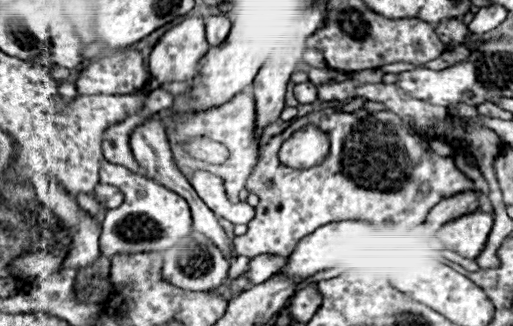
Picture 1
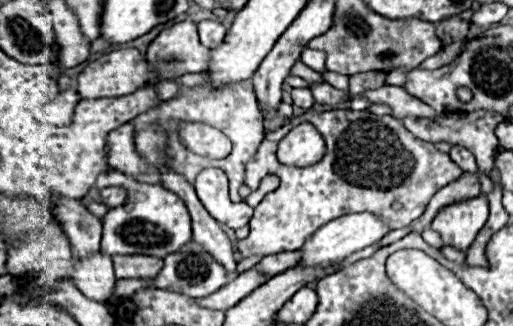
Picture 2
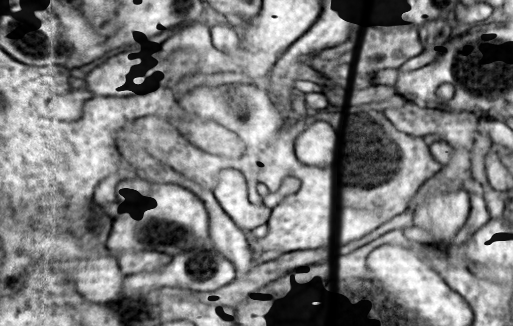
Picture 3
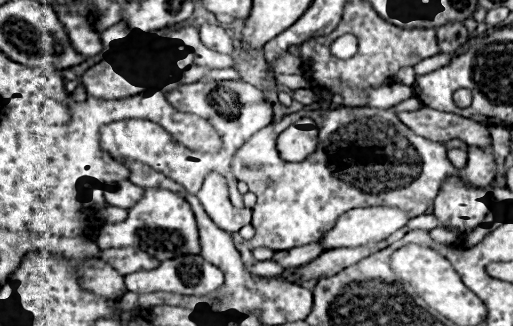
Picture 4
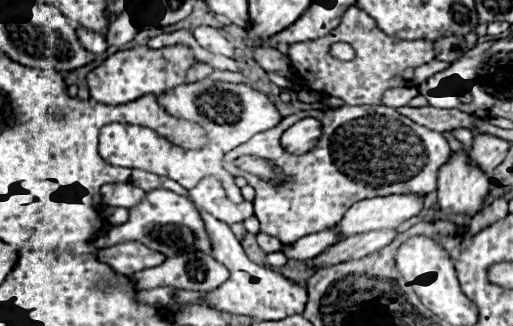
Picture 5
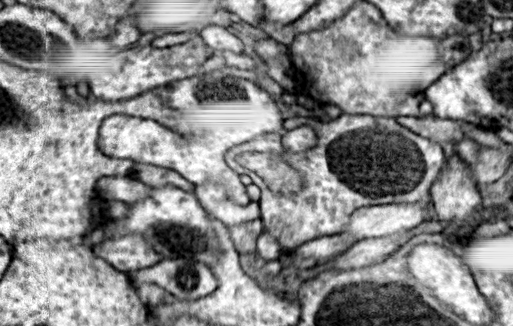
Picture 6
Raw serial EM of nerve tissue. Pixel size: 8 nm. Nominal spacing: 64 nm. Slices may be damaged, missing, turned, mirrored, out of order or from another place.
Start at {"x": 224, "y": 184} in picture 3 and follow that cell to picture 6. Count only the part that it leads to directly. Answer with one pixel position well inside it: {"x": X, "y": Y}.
{"x": 213, "y": 196}

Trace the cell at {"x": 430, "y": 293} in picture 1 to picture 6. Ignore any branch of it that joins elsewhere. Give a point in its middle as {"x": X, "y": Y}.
{"x": 447, "y": 273}

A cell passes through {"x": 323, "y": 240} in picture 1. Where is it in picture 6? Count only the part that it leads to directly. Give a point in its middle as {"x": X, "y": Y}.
{"x": 388, "y": 220}

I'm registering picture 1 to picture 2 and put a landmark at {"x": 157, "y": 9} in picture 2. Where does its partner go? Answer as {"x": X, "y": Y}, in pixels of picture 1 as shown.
{"x": 165, "y": 8}

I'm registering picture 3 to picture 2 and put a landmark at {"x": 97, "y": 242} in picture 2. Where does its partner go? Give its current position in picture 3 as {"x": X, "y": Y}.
{"x": 105, "y": 241}

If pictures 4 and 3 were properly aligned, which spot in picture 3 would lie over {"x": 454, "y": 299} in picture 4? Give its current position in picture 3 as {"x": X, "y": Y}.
{"x": 438, "y": 300}

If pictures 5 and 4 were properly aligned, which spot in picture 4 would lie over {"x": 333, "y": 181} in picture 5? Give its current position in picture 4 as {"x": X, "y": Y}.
{"x": 327, "y": 187}

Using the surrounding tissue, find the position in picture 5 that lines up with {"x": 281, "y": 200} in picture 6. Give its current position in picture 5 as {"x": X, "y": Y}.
{"x": 277, "y": 199}

